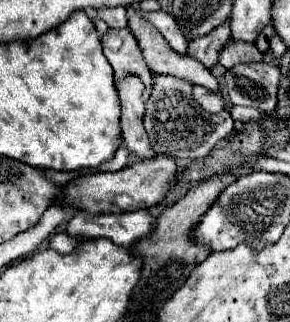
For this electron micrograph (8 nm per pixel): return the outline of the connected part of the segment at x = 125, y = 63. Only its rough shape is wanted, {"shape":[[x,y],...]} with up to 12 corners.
{"shape":[[130,29],[102,35],[104,55],[120,81],[152,81]]}

